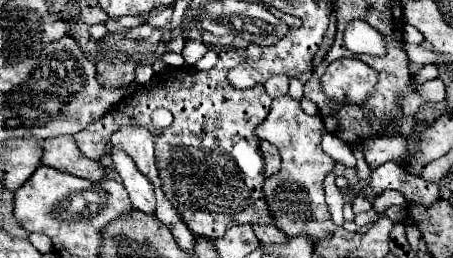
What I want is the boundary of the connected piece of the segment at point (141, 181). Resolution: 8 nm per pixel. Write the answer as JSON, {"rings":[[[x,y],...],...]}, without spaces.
{"rings":[[[112,146],[110,156],[112,156],[116,172],[122,178],[124,188],[128,190],[132,206],[136,210],[146,212],[146,214],[154,214],[154,206],[156,206],[154,190],[152,190],[148,178],[138,170],[136,162],[122,148],[118,148],[118,146]]]}

